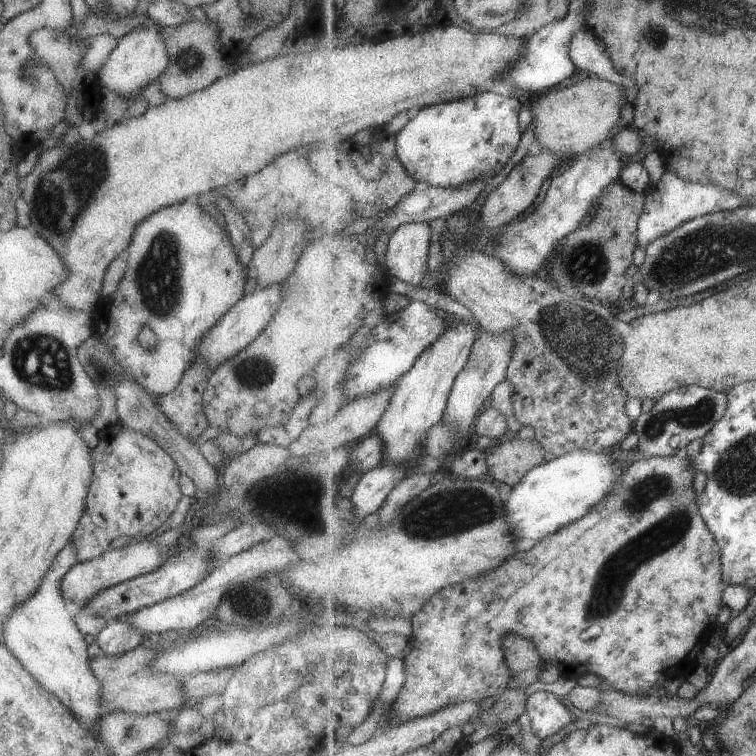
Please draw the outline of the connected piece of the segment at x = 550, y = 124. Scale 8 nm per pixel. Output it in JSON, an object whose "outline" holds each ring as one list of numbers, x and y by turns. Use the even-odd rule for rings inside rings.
{"outline":[[586,78,561,90,540,96,533,106,535,136,545,150,564,156,582,155,612,138,612,130,622,120,626,90,604,78]]}

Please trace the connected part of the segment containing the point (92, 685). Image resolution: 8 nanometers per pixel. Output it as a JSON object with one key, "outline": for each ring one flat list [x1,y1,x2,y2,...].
{"outline":[[69,543,66,548,60,550,60,553,52,562,52,566,46,572,46,576,42,578,38,590,34,594,30,594,30,598,26,598,22,604,18,604,18,607,10,612,10,616,2,624,2,640,8,650,14,654,14,657,18,658,24,669,28,670,37,679,40,686,44,686,48,692,56,694,60,702,72,710,72,714,78,718,78,722,98,741,98,736,96,736,98,724,96,722,100,720,100,716,103,716,102,706,100,706,100,696,102,696,100,690,102,688,100,688,100,682,92,674,90,664,88,664,89,654,87,653,88,645,85,642,85,636,78,631,76,622,74,622,69,610,65,607,65,599,62,590,60,590,60,582,62,582,64,574,69,572,77,563,74,546]]}

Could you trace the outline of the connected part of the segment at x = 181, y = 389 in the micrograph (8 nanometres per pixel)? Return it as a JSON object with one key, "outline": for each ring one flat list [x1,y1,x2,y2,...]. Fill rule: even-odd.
{"outline":[[195,360,184,372,178,386,156,399,158,410,166,414,178,434,190,438,194,444,200,440,204,430,211,426,204,415,202,401,211,372,204,360]]}

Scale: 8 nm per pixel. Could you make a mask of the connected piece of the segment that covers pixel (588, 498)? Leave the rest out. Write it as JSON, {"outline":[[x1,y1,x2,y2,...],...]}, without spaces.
{"outline":[[614,449,602,452,576,450,562,458,547,462,534,468,518,486,514,486,506,499,506,520,512,534,520,540,532,538,542,540,585,518,594,506,602,503,602,498,610,494,622,477,624,466,615,460]]}

